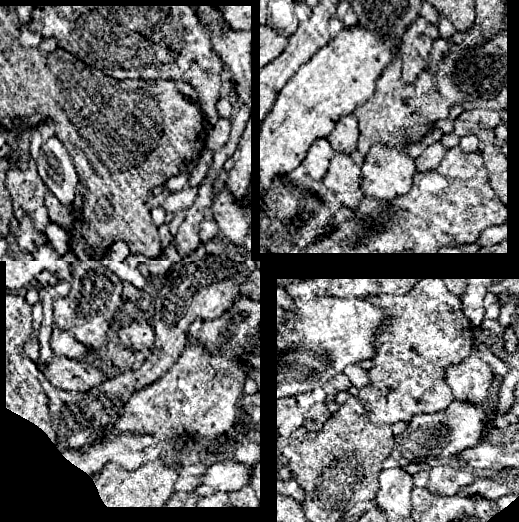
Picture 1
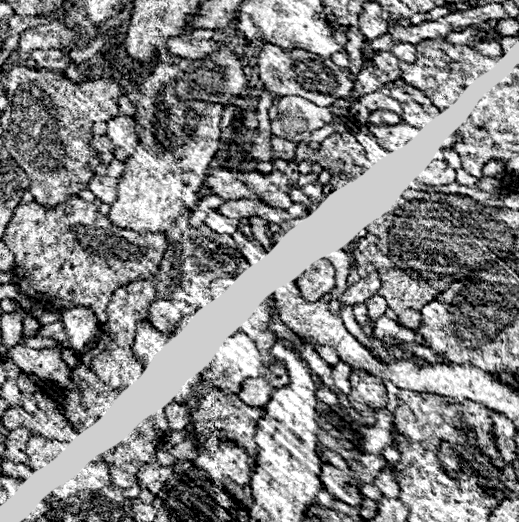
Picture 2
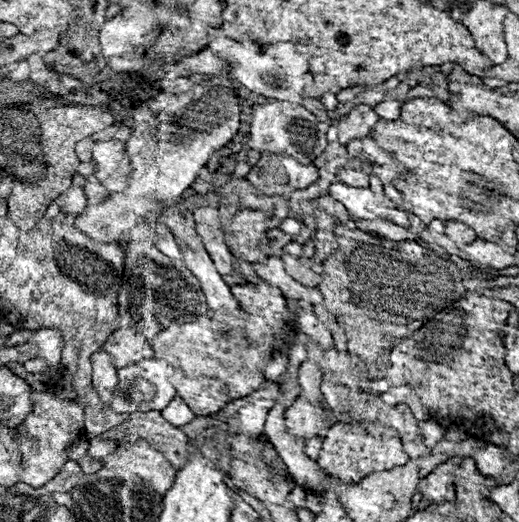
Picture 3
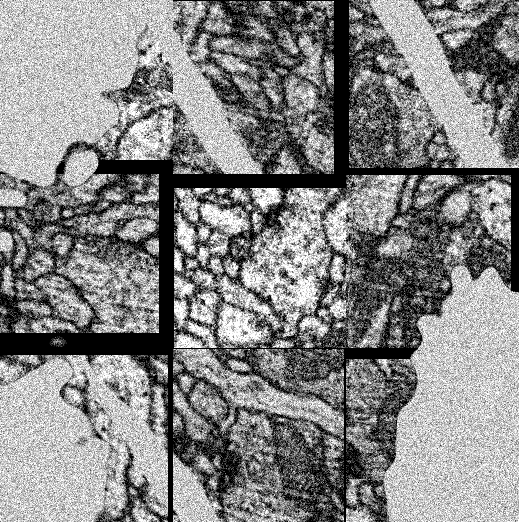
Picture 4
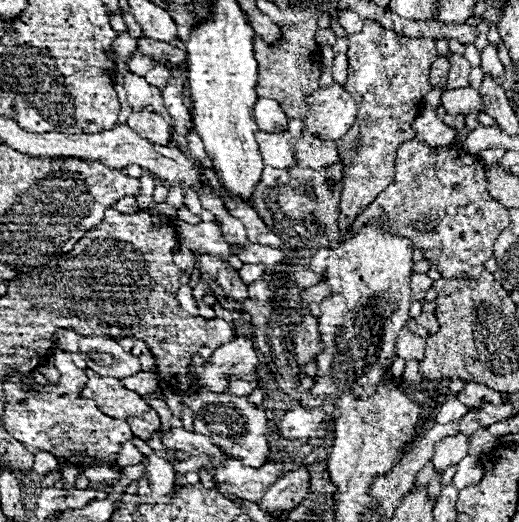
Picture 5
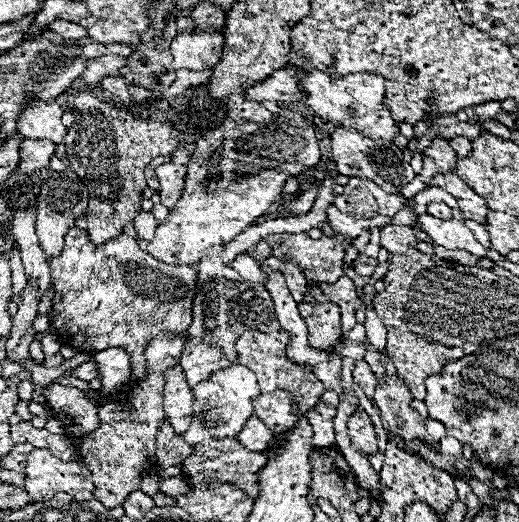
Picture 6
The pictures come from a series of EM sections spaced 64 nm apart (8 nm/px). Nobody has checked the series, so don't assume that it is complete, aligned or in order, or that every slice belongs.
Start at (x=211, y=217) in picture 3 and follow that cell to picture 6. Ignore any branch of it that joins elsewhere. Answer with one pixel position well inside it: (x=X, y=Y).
(x=297, y=284)

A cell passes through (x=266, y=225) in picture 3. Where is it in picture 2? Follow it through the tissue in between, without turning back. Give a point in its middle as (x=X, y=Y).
(x=274, y=189)

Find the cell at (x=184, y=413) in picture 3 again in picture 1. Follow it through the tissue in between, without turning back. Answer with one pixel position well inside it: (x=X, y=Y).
(x=343, y=138)

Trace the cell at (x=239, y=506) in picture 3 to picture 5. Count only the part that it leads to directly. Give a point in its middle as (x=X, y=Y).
(x=155, y=23)

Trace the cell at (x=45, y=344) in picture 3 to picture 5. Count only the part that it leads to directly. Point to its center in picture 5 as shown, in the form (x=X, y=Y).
(x=435, y=132)

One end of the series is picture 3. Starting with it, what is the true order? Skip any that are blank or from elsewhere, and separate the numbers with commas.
3, 6, 2, 4, 5, 1

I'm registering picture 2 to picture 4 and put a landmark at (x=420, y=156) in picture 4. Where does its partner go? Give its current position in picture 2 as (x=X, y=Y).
(x=83, y=150)

